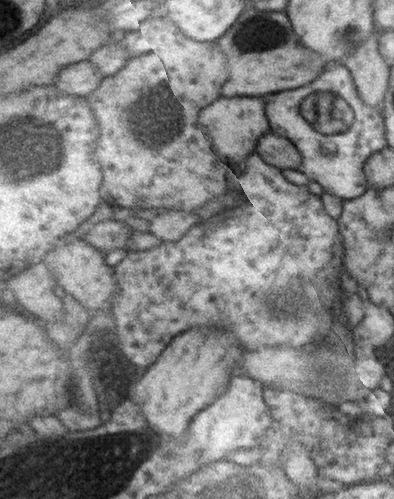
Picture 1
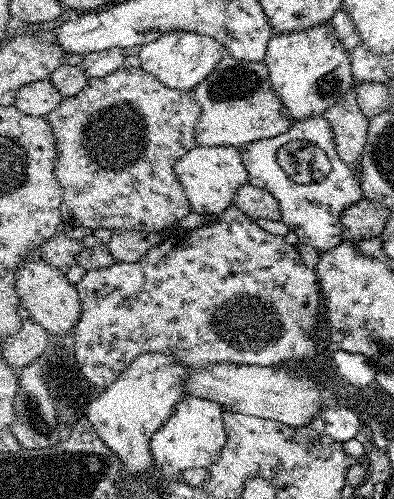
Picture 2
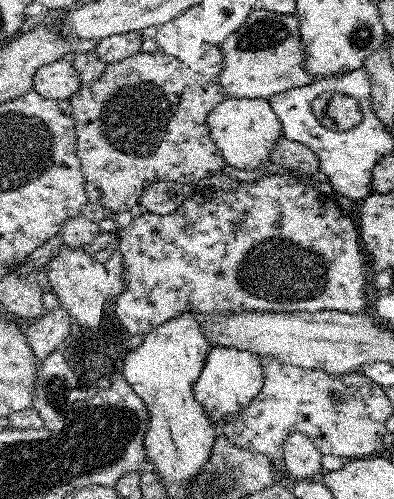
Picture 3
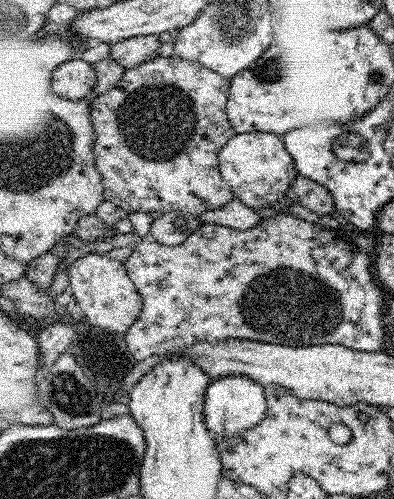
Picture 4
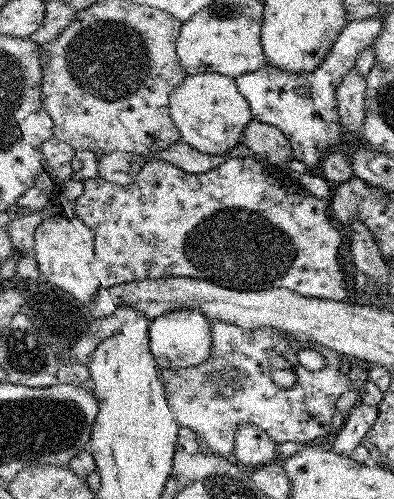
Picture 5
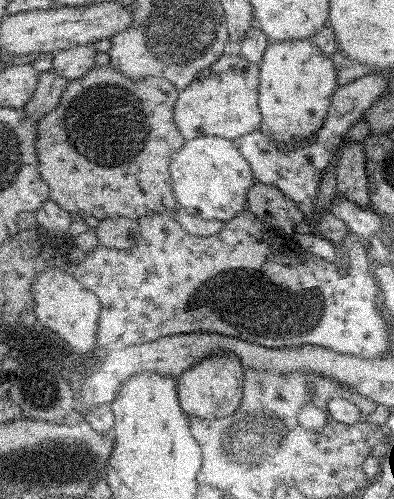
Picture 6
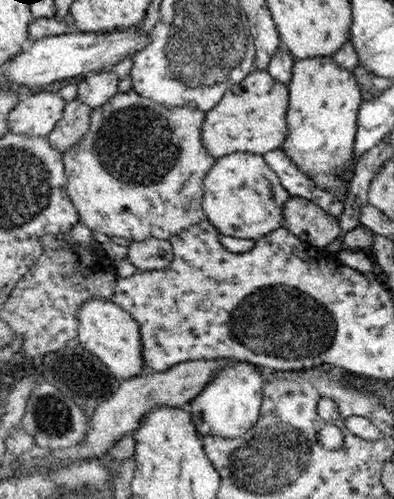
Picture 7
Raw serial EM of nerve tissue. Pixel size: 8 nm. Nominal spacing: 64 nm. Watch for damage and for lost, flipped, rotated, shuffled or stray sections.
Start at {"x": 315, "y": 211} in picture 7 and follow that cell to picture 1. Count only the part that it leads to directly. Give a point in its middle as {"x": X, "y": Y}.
{"x": 281, "y": 152}

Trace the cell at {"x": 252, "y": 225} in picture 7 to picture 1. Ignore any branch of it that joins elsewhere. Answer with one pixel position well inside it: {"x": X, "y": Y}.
{"x": 236, "y": 122}

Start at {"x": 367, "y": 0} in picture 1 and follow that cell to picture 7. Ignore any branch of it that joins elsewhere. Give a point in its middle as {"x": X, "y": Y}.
{"x": 324, "y": 113}

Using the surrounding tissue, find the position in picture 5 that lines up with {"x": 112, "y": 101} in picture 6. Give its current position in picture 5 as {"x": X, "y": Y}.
{"x": 113, "y": 36}

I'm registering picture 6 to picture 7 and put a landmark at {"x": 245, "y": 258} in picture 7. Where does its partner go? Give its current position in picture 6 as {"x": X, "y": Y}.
{"x": 210, "y": 242}

